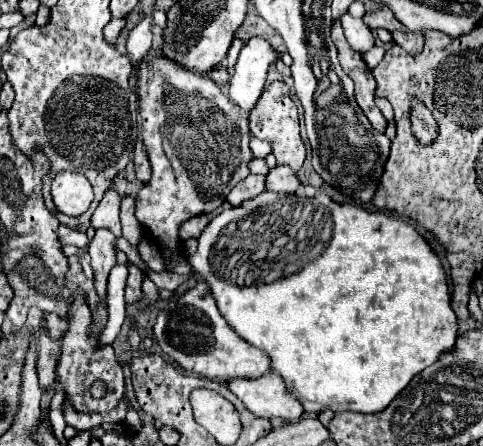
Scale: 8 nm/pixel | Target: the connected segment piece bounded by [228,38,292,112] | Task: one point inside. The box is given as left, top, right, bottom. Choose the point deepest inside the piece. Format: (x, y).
(246, 83)

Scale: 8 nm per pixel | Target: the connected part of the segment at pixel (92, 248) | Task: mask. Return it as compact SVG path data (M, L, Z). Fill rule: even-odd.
M96 230L92 242L88 244L88 254L92 258L94 268L94 286L100 298L106 298L106 282L108 272L116 266L116 238L110 230Z

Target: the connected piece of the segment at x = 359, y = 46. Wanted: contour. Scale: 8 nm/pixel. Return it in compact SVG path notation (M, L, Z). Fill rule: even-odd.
M344 14L342 16L342 28L344 28L348 44L354 50L360 50L364 54L374 46L374 34L360 18L352 18L350 14Z

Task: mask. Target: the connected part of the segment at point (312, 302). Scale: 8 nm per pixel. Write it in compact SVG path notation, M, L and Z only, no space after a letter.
M262 192L258 198L248 200L240 208L230 208L218 214L204 234L198 240L198 250L188 258L190 266L210 284L212 296L218 304L220 314L234 328L234 332L264 350L272 358L272 372L278 372L286 384L288 392L296 396L308 416L316 416L324 410L332 412L360 412L360 414L376 414L382 412L394 398L400 394L410 380L420 374L424 368L434 364L444 352L450 352L456 344L458 336L458 318L450 306L450 290L446 272L440 264L440 258L432 252L426 238L408 222L394 218L384 212L368 212L356 204L338 204L330 200L326 194L316 194L312 198L296 196L296 194L274 194Z

